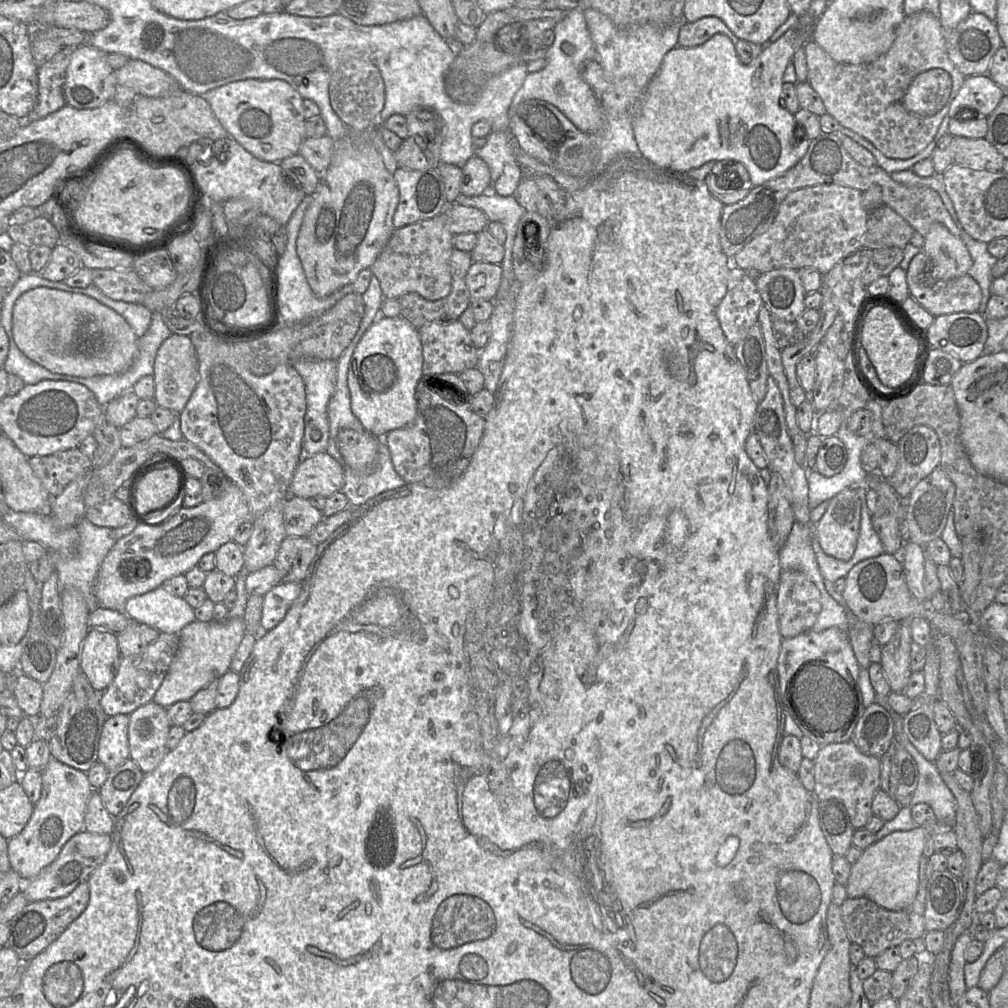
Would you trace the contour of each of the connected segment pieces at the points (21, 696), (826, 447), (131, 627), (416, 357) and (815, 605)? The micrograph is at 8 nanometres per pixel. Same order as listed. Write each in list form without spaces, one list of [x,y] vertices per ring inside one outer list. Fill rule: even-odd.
[[[19,671],[13,679],[13,694],[25,717],[36,718],[40,714],[42,683]]]
[[[836,436],[822,438],[819,447],[815,470],[825,477],[840,473],[847,461],[847,451],[841,440]]]
[[[132,621],[121,632],[117,633],[117,642],[122,657],[143,652],[146,647],[157,639],[159,631],[137,621]]]
[[[402,316],[376,320],[358,342],[349,364],[347,385],[351,410],[377,438],[409,425],[417,414],[416,388],[423,379],[419,331]]]
[[[782,571],[777,588],[777,613],[782,639],[810,631],[821,611],[816,585],[803,573]]]

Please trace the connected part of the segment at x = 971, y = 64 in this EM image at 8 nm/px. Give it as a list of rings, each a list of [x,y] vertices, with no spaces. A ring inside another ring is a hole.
[[[973,11],[954,29],[945,32],[945,40],[950,60],[965,77],[986,74],[993,55],[1002,45],[995,22]]]

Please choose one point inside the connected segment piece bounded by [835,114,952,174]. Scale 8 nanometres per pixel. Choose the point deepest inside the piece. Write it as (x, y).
(890, 165)

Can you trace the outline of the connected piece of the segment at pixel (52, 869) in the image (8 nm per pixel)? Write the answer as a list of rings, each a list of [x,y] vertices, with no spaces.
[[[80,831],[62,847],[56,859],[44,867],[37,876],[23,882],[22,891],[29,902],[55,899],[69,895],[80,883],[88,881],[90,875],[103,863],[110,847],[111,835]]]

